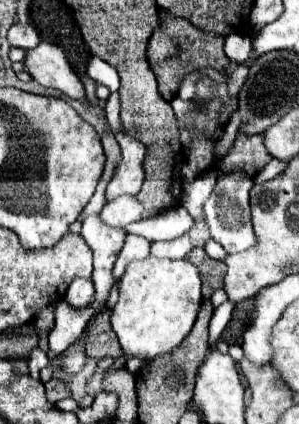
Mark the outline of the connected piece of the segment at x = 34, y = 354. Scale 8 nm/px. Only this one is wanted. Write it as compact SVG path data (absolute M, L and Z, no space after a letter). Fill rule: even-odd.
M34 348L34 350L30 352L30 356L26 358L26 362L28 362L28 368L30 368L30 376L32 376L32 378L38 378L38 372L40 372L44 366L50 364L48 356L46 356L40 348Z

